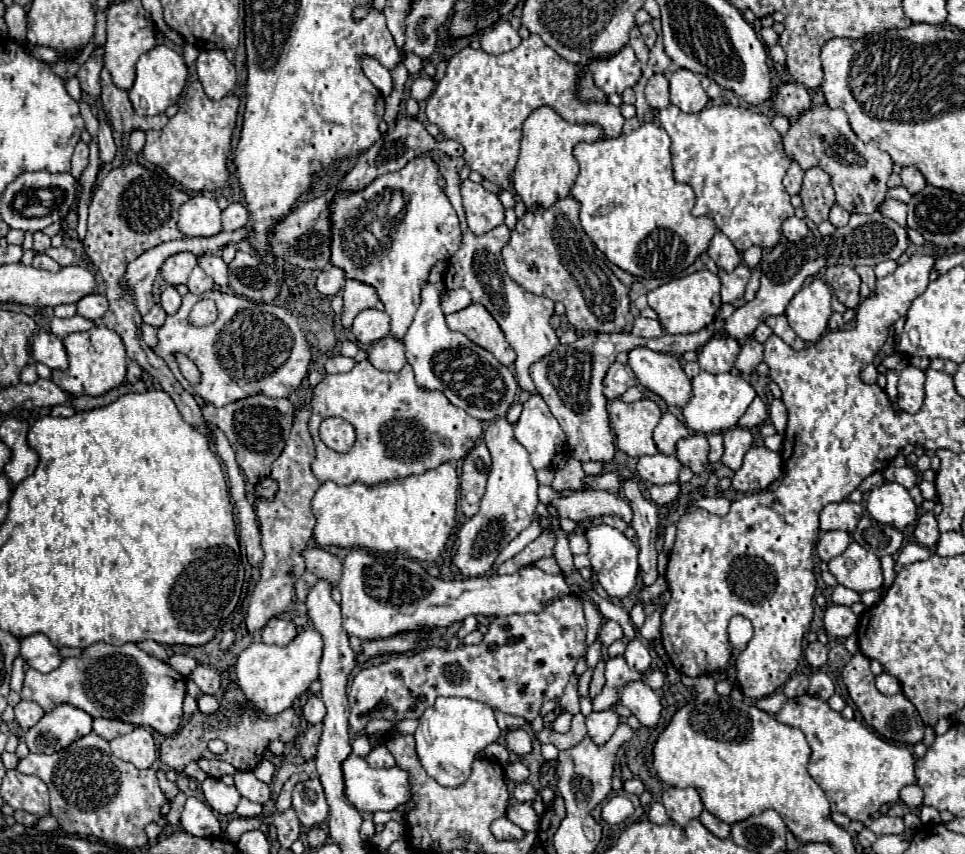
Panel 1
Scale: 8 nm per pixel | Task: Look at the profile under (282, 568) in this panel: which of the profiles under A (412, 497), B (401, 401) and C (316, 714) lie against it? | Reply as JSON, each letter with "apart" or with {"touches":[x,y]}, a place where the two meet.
{"A":{"touches":[313,513]},"B":{"touches":[313,444]},"C":"apart"}

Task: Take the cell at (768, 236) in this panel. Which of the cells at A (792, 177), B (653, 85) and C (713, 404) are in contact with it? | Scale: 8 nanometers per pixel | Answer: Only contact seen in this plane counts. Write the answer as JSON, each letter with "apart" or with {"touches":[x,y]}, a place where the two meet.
{"A":{"touches":[782,180]},"B":{"touches":[661,107]},"C":"apart"}

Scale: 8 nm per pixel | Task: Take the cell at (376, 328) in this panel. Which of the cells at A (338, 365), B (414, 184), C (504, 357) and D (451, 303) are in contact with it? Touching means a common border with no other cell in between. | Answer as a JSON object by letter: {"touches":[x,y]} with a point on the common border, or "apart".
{"A":"apart","B":{"touches":[389,320]},"C":"apart","D":"apart"}

